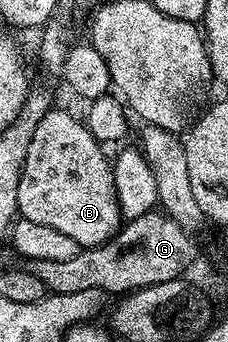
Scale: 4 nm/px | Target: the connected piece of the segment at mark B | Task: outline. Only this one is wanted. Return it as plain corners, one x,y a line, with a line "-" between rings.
59,107
50,109
36,126
36,133
28,143
26,158
18,187
18,212
32,223
56,227
64,235
76,239
79,247
102,245
118,232
124,218
114,190
114,171
111,162
102,154
103,146
94,138
87,126

